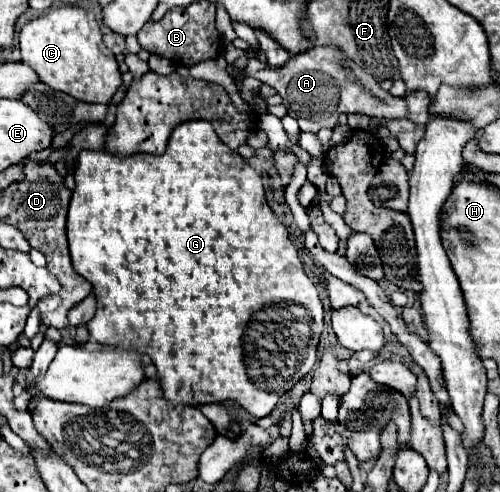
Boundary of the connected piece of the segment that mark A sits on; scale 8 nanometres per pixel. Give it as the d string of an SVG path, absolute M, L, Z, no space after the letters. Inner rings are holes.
M313 46L307 52L293 56L287 64L273 68L259 62L255 56L249 58L247 70L249 76L261 80L263 84L273 86L287 114L299 122L303 132L319 132L321 128L335 128L339 114L361 114L369 118L409 118L405 98L395 98L389 92L381 90L377 80L365 74L351 58L343 52L335 52L331 46Z

